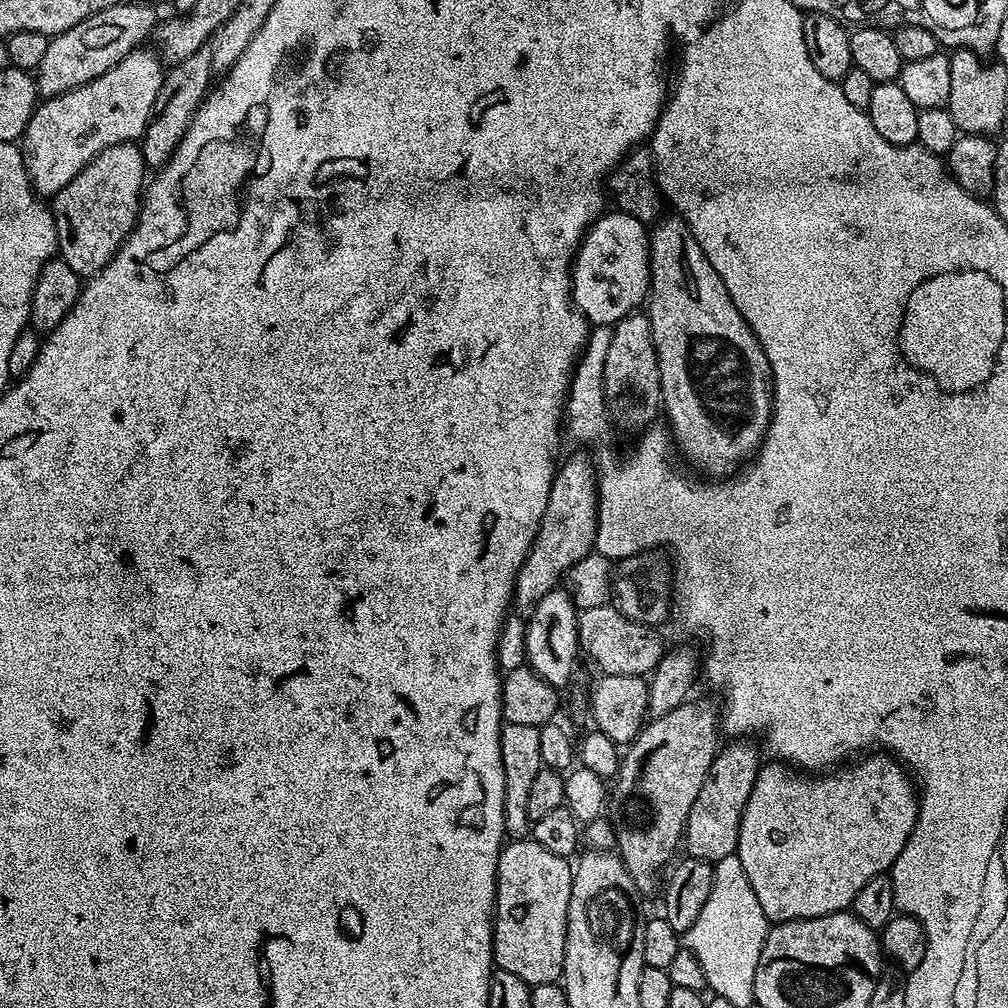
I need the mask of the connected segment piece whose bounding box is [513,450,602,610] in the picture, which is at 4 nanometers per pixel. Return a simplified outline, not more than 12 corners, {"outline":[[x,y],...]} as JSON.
{"outline":[[598,468],[556,469],[513,601],[535,607],[597,547]]}

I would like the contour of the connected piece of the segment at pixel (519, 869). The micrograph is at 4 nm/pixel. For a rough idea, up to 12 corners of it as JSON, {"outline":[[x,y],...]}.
{"outline":[[531,838],[496,871],[492,958],[564,974],[573,865]]}

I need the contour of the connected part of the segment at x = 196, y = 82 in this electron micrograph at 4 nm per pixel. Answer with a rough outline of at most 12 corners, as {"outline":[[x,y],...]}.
{"outline":[[218,31],[173,65],[140,140],[163,167],[207,96]]}

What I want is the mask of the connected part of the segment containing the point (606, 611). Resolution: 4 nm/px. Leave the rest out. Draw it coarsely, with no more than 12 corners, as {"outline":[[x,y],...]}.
{"outline":[[611,603],[585,608],[580,647],[606,676],[647,677],[666,644]]}

